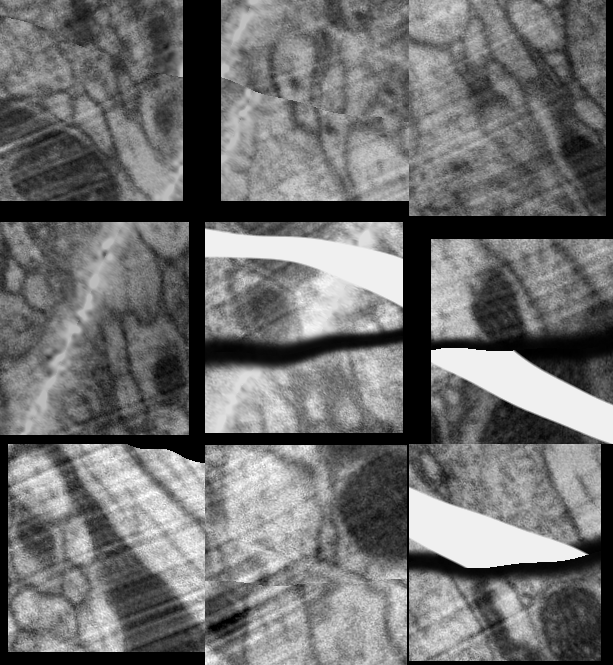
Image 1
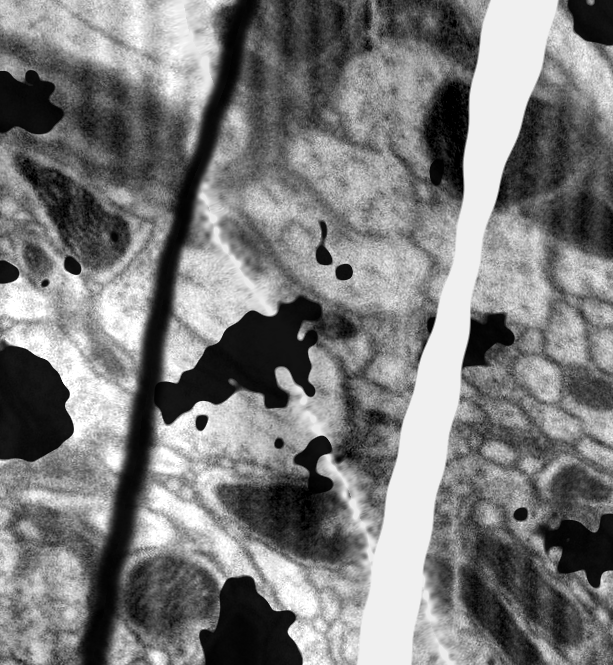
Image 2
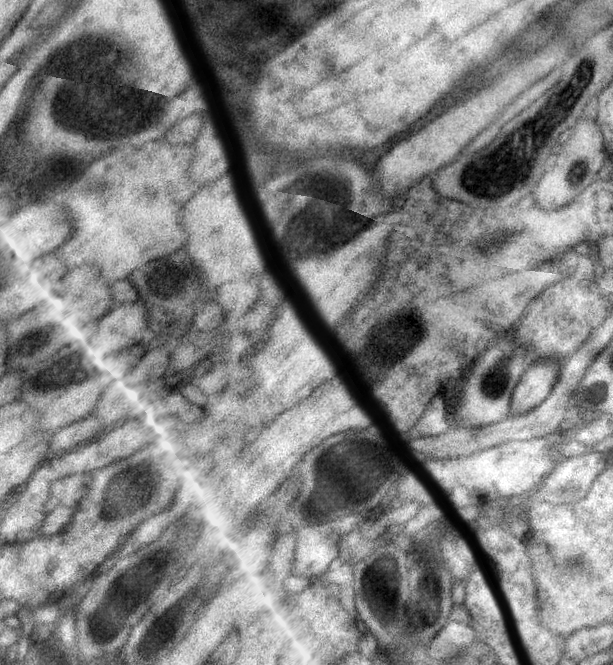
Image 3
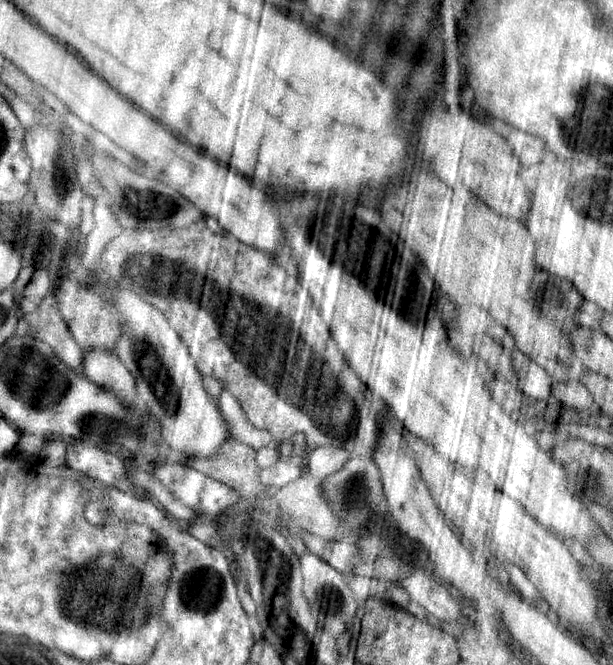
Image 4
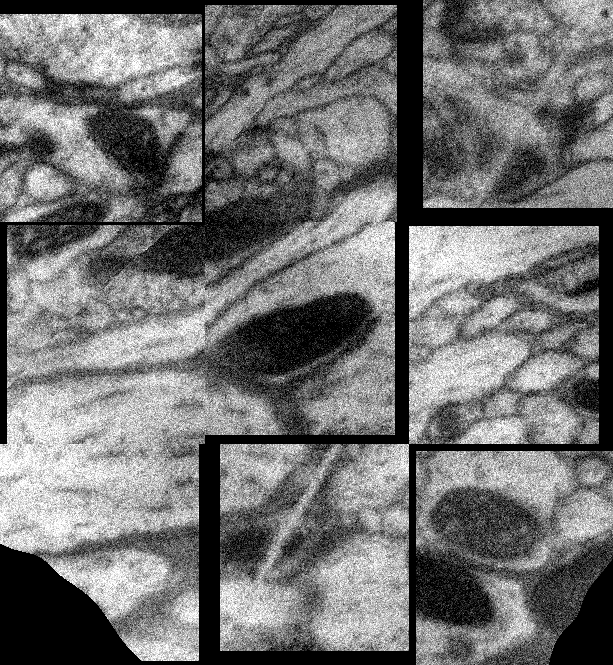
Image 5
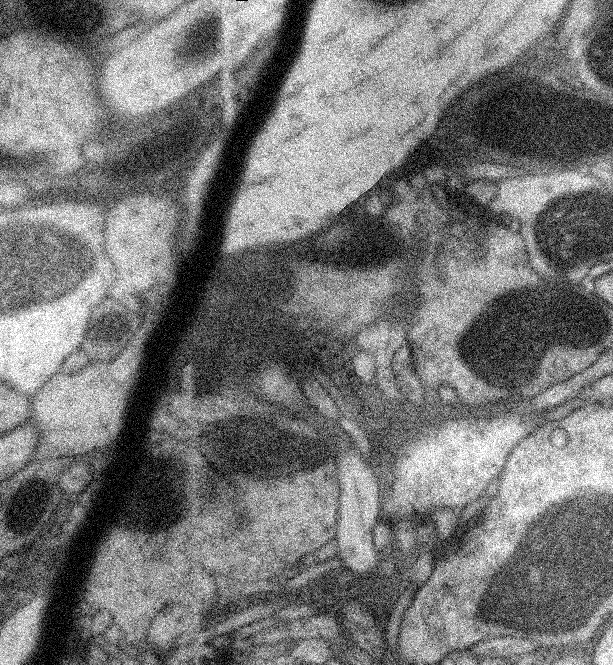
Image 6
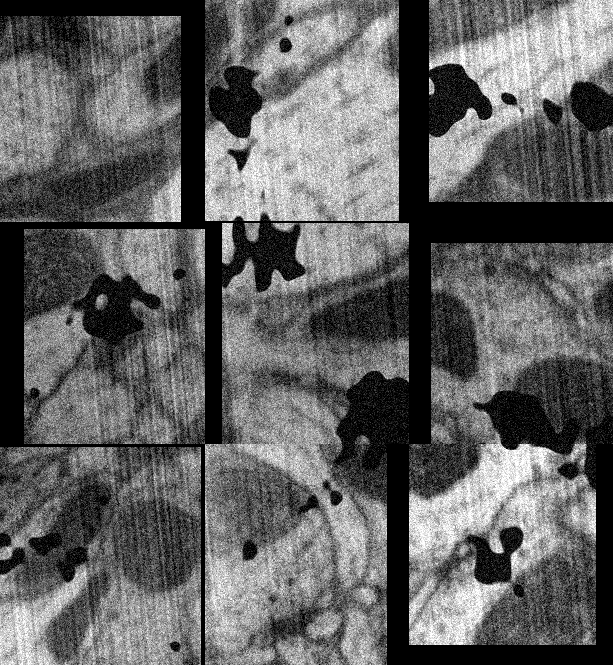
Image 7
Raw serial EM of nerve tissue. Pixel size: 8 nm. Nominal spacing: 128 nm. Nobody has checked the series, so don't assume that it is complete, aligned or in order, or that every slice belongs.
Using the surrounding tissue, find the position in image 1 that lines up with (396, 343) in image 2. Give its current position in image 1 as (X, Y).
(394, 64)

